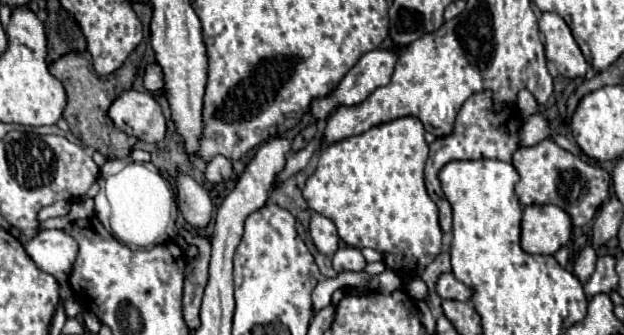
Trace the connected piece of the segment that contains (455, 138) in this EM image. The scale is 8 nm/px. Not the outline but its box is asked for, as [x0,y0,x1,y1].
[425,91,521,233]

